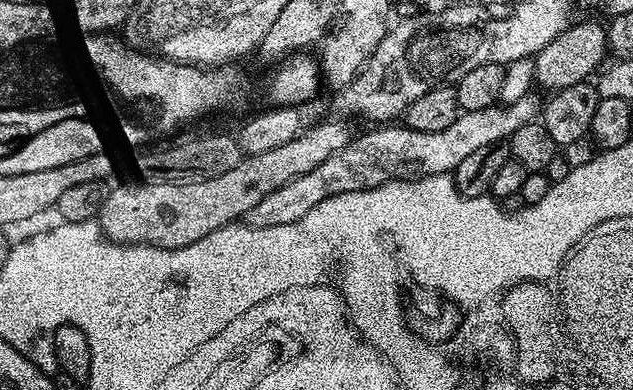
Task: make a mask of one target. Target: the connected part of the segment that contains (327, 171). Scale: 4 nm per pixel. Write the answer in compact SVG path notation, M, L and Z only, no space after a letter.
M532 93L512 103L480 111L463 111L453 121L453 125L437 133L421 133L406 125L379 125L367 129L371 131L364 135L356 134L351 143L345 145L345 149L321 161L317 169L309 169L309 173L281 185L281 189L273 189L269 197L249 209L246 222L252 227L289 225L293 221L301 221L301 217L305 217L313 205L346 191L368 191L391 179L454 173L457 165L461 165L461 161L465 161L473 149L510 140L513 132L521 125L536 122L541 111L541 99L537 95Z

